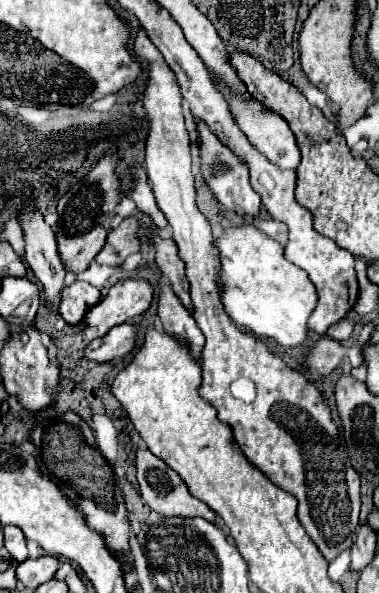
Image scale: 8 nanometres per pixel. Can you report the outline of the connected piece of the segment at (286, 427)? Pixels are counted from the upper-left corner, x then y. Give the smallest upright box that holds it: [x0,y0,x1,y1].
[134,30,360,562]

